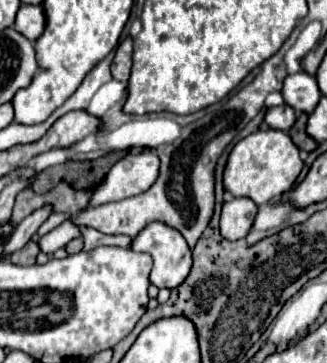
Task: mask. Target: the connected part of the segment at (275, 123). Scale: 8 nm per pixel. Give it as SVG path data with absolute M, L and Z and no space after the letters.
M282 104L282 106L276 106L276 108L268 108L266 116L264 116L264 122L270 128L282 130L282 132L288 132L292 128L294 120L296 120L296 114L288 104Z

